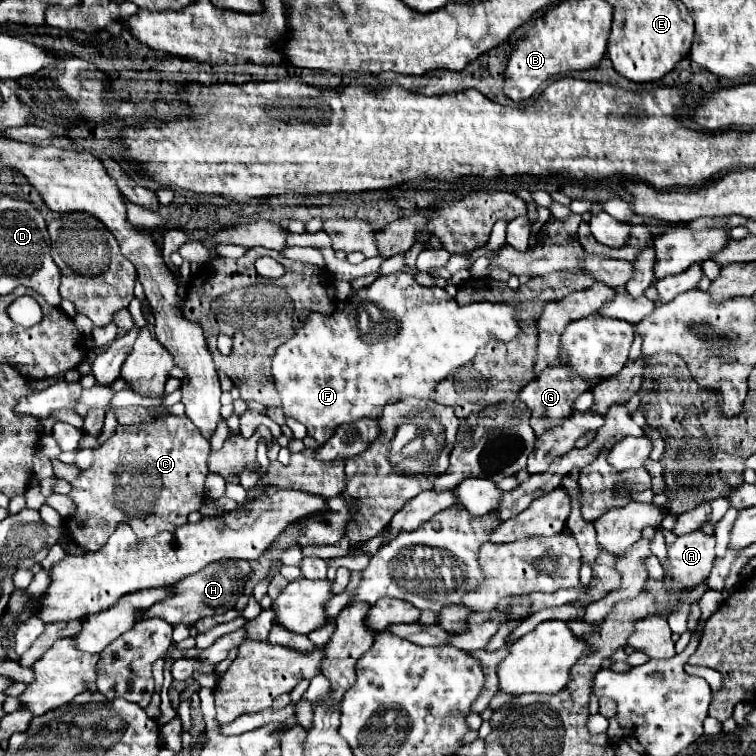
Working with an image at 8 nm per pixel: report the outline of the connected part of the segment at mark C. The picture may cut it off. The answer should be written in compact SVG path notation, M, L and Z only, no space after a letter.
M167 415L165 419L157 419L153 423L141 423L137 427L131 427L133 431L137 431L143 425L150 425L146 429L140 429L143 437L142 435L138 437L136 433L128 431L128 426L118 426L113 435L95 449L91 467L81 472L79 479L71 482L72 489L69 497L75 501L79 511L69 519L67 527L71 533L79 531L79 537L73 537L73 539L83 549L97 551L99 547L103 547L105 541L109 539L109 533L113 533L119 521L127 521L129 525L135 521L159 521L159 523L165 523L167 529L185 525L187 515L191 511L197 511L199 505L204 501L205 475L209 471L207 469L209 441L199 435L199 429L187 417Z

